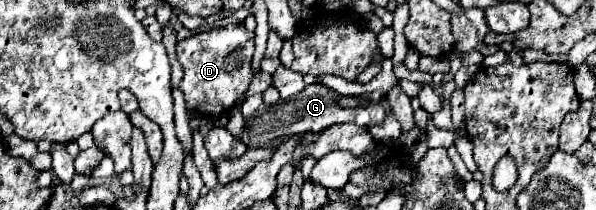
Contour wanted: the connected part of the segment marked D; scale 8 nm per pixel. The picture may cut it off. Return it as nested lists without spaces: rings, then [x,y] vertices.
[[[230,23],[226,27],[214,27],[210,31],[188,37],[176,45],[176,57],[184,67],[184,77],[180,81],[180,91],[186,99],[186,109],[196,111],[206,119],[228,115],[236,101],[246,93],[254,71],[254,33],[242,23]]]

